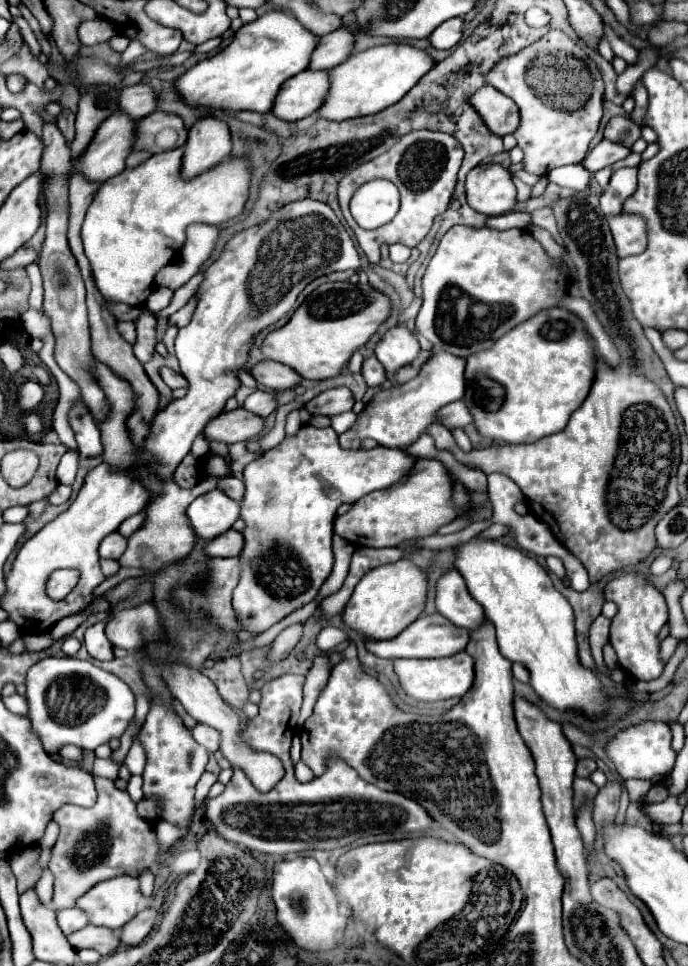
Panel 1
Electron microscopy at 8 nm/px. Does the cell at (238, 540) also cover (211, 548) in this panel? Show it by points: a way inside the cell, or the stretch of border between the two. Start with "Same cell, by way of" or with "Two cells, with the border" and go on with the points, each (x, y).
Same cell, by way of (224, 547)

